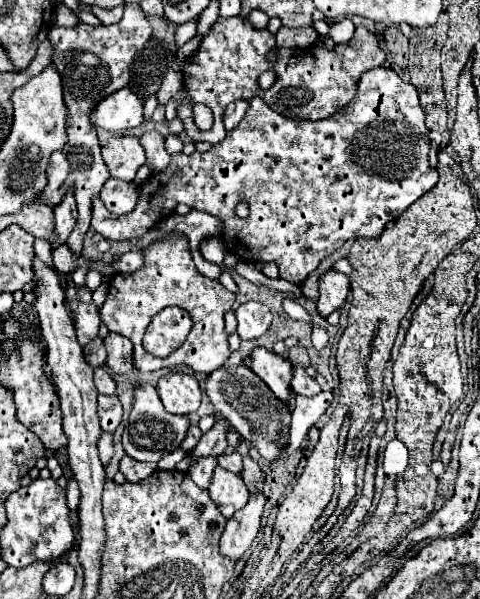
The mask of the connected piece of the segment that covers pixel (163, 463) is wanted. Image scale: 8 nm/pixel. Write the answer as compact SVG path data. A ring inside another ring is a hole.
M180 447L179 449L175 449L175 451L171 451L171 453L167 453L167 455L157 463L158 469L163 471L175 469L176 465L185 458L186 454ZM179 451L181 451L181 454Z

